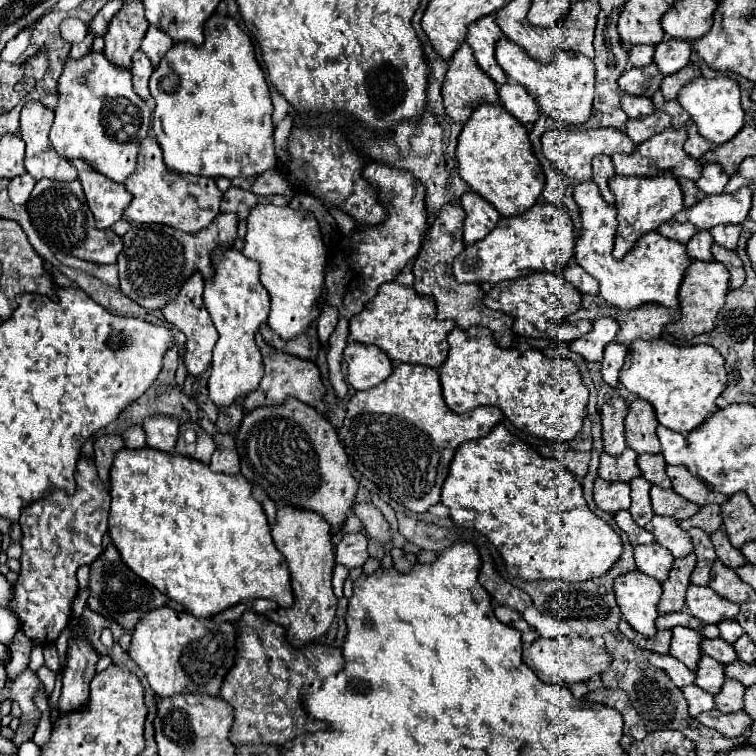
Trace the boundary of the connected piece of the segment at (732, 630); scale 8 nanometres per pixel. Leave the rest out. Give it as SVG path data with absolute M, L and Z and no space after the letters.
M723 620L717 626L721 630L721 638L727 640L727 642L731 642L731 644L735 644L739 640L739 636L743 634L743 628L735 620Z

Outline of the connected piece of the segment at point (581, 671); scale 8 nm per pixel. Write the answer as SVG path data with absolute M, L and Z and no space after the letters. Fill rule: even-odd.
M565 636L565 638L537 638L533 644L523 651L523 661L535 672L543 682L571 686L575 682L585 682L593 674L601 674L609 664L611 656L605 650L597 650L591 640L581 636ZM593 658L593 664L589 664Z

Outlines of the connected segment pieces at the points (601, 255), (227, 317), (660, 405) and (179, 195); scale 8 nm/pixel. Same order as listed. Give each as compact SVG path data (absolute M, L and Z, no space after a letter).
M593 180L577 184L573 198L579 204L583 222L583 232L575 244L577 264L599 282L599 296L611 306L617 306L621 310L631 310L647 302L657 302L671 310L677 310L679 284L687 268L691 266L691 258L685 250L685 244L659 236L659 232L649 232L639 240L639 244L635 244L627 252L623 260L613 260L612 244L617 231L616 207L607 204L601 198L599 188Z
M229 248L213 254L215 276L205 284L205 308L219 332L219 340L213 348L213 364L209 376L209 398L215 406L225 408L239 396L247 396L259 386L263 378L261 352L255 344L255 334L269 316L269 294L259 282L259 264L245 258L241 252Z
M635 340L627 352L627 346L611 342L605 348L601 366L601 376L609 386L617 386L621 380L629 392L651 402L661 426L679 434L687 434L703 424L715 410L717 396L727 386L723 356L719 356L709 344L675 346L665 340Z
M145 138L141 142L137 170L131 174L131 178L127 178L125 186L133 194L133 200L125 210L125 218L129 222L167 224L183 232L197 232L211 224L211 220L219 214L219 202L223 198L213 178L177 174L169 170L163 162L161 148L153 138Z

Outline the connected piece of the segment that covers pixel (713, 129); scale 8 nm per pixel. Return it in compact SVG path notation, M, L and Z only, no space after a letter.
M703 76L691 80L689 84L685 84L679 90L677 96L679 104L689 112L689 116L693 118L693 122L699 128L699 134L703 138L707 138L713 144L723 144L727 140L731 140L745 124L745 112L741 108L741 92L739 92L739 84L733 78L727 76L719 76L713 80L707 80Z

